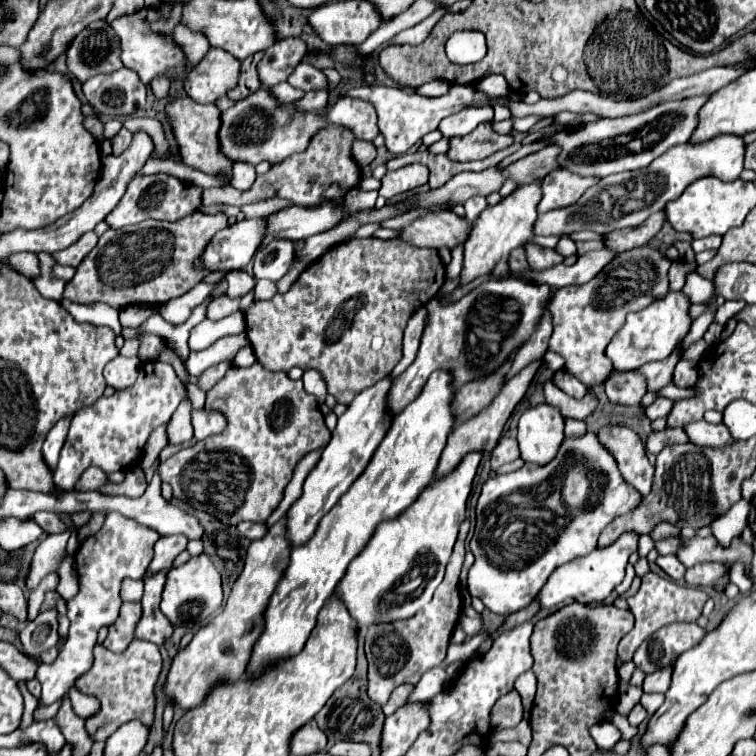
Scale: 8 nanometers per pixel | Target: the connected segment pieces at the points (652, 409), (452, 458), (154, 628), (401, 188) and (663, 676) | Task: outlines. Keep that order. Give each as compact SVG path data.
M656 399L650 407L646 407L646 417L648 417L650 421L654 421L654 419L658 419L658 417L666 417L666 415L670 413L672 405L674 405L674 401L668 401L668 399Z
M542 361L530 363L524 371L520 371L520 375L512 377L512 379L502 387L502 391L500 391L498 397L488 405L488 409L480 411L476 417L468 419L466 423L454 427L454 431L448 435L448 443L446 443L446 447L444 447L444 451L442 451L442 457L440 457L440 463L438 463L434 481L446 477L452 469L456 469L456 465L458 465L468 453L472 453L472 451L492 451L492 449L496 447L496 443L498 443L498 439L500 439L500 435L502 435L502 429L504 429L504 425L506 425L506 419L508 419L510 413L514 411L516 403L524 397L528 385L530 385L530 381L532 381L532 377L534 377L534 373L536 373L536 369L538 369L540 365L542 365Z
M166 571L152 575L144 581L144 597L142 597L142 619L134 631L136 639L150 641L162 645L174 631L174 625L168 623L168 617L160 611L160 595L166 581Z
M412 163L402 169L388 171L382 177L380 195L384 199L394 199L406 191L412 191L412 189L424 185L424 183L428 183L428 167L424 167L422 163Z
M672 667L646 675L644 693L666 693L666 689L670 687L670 675L672 675Z

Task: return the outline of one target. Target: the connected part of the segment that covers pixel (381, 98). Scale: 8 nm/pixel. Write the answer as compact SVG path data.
M372 85L372 87L358 87L348 91L350 97L360 97L364 101L370 101L376 111L378 111L378 123L380 131L386 137L386 147L394 155L406 153L416 141L420 141L426 133L438 129L440 119L466 109L466 107L482 107L494 101L496 97L486 95L484 91L478 91L474 85L452 85L450 91L442 97L424 97L418 93L406 93L404 89L398 87L382 87L382 85Z

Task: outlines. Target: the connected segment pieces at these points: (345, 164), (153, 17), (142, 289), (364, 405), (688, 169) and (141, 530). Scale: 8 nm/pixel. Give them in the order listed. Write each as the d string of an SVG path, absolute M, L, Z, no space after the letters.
M328 125L320 129L308 143L308 149L296 155L290 155L282 163L272 165L264 175L258 175L254 185L248 191L238 191L232 185L228 187L210 187L204 191L204 207L212 203L228 203L228 205L246 205L264 201L270 197L288 199L300 207L318 207L326 203L324 193L326 189L336 183L342 191L350 191L360 183L362 171L356 159L352 157L352 143L356 141L354 133L344 125Z
M172 1L168 3L170 13L164 15L160 9L140 9L132 15L124 15L112 21L112 29L116 35L120 35L122 43L122 63L124 67L136 71L144 83L150 83L158 75L168 75L170 81L184 79L188 73L188 61L184 55L184 49L174 41L174 27L182 21L184 3Z
M196 211L184 219L168 223L168 227L146 227L136 233L108 229L96 247L76 267L74 277L64 287L64 297L76 303L102 301L114 309L134 303L162 305L184 295L206 277L206 271L194 269L194 259L204 251L212 235L228 225L228 217Z
M390 379L378 381L376 385L368 387L356 399L348 405L346 413L338 417L338 425L332 431L332 439L322 451L320 461L316 467L308 473L302 495L292 503L292 507L286 513L286 535L290 541L290 547L304 545L310 535L318 529L320 519L338 503L338 499L348 491L348 487L358 479L358 475L368 467L376 447L384 439L390 419L386 411L386 393L390 389Z
M720 135L706 143L684 143L672 147L662 157L654 159L648 167L638 171L622 171L616 175L602 177L594 187L590 187L578 203L572 207L554 209L542 213L536 221L534 235L572 235L582 229L590 229L596 233L610 233L624 227L636 227L644 223L652 213L666 207L668 201L676 199L690 183L700 177L714 175L722 181L738 179L744 165L744 141L738 135Z
M108 513L102 529L84 541L84 545L76 553L76 573L80 581L80 591L76 597L68 601L68 619L70 631L64 647L60 649L58 659L52 665L40 665L36 671L36 679L42 683L42 697L40 705L50 705L58 701L92 665L92 649L98 639L98 629L102 625L110 625L118 609L122 605L120 599L120 583L124 577L142 579L148 563L152 561L152 547L160 539L160 535L150 529L142 527L132 519L126 519L120 513Z

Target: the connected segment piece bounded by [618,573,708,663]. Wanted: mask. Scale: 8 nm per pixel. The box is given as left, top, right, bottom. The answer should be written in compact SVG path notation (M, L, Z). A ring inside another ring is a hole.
M646 573L642 577L642 587L636 595L628 597L628 605L630 611L636 617L636 625L634 629L622 637L620 645L618 645L618 657L622 659L622 663L632 661L636 649L642 645L644 639L648 639L652 633L656 633L660 627L668 625L668 623L696 623L698 617L702 615L702 607L706 603L708 595L702 589L690 587L690 585L678 585L672 579L660 577L656 573Z

